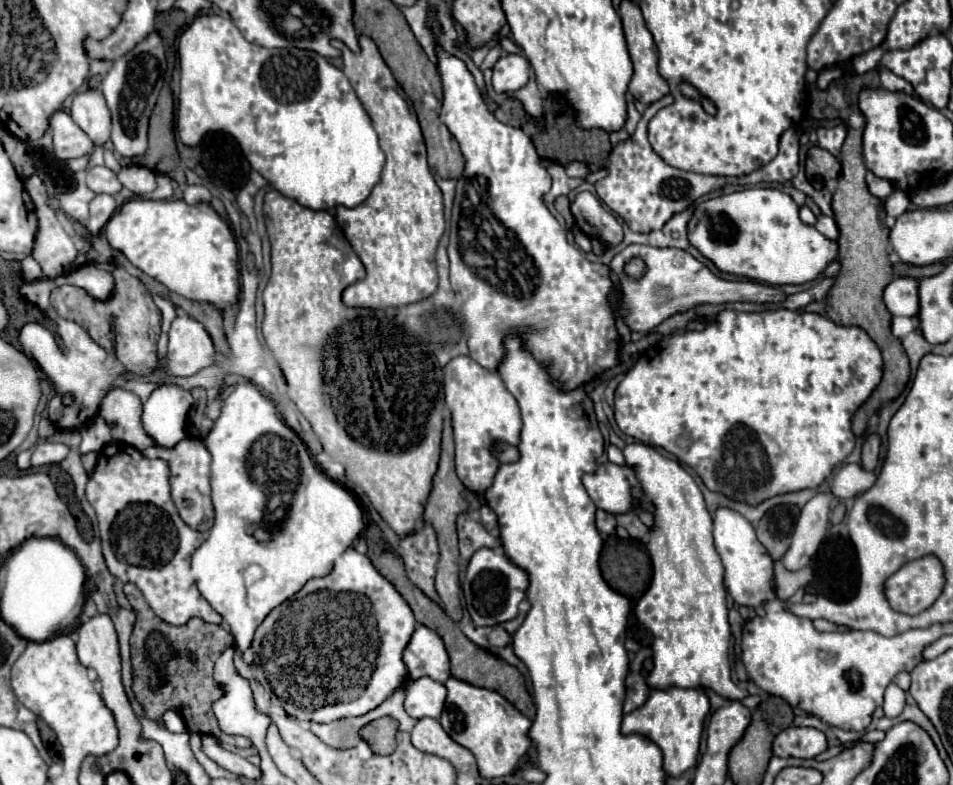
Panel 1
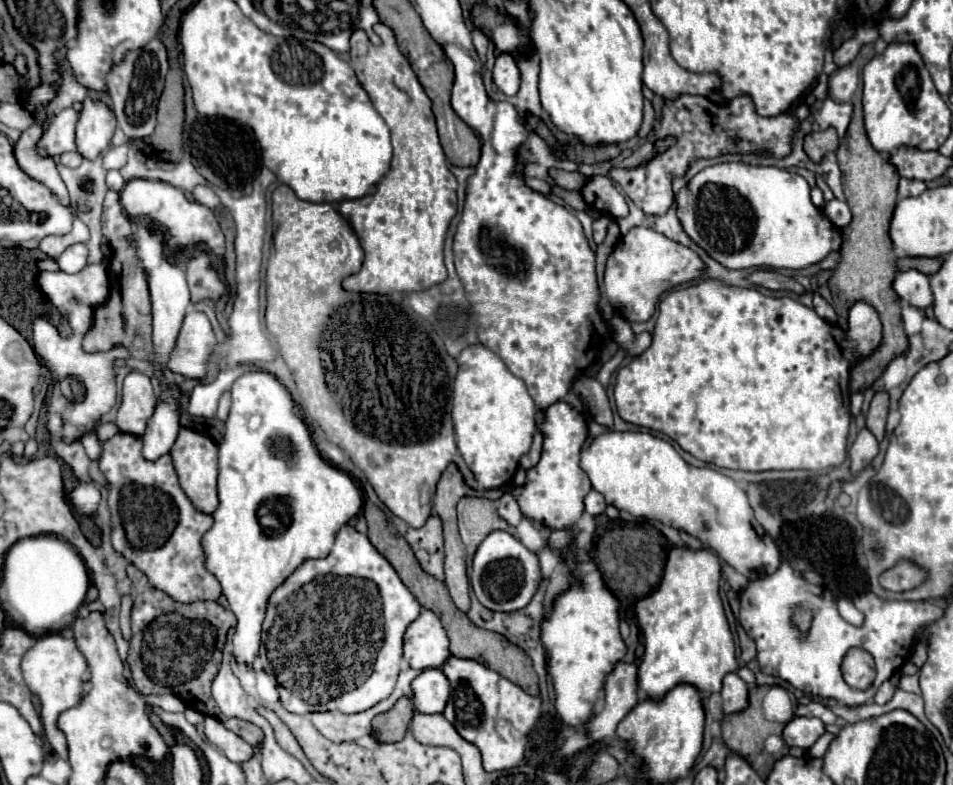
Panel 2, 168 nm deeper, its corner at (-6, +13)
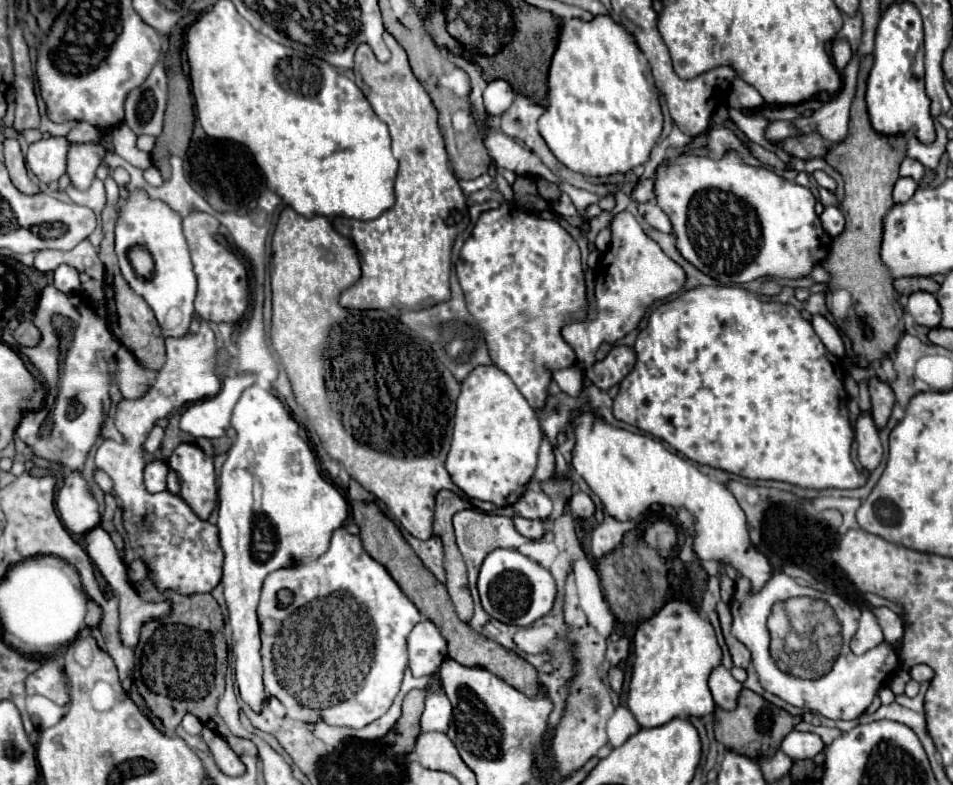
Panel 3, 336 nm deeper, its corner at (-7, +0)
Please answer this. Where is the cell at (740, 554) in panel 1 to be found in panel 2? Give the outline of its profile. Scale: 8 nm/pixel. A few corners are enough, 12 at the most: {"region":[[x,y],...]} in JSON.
{"region":[[642,431],[580,467],[608,505],[686,531],[742,575],[778,547],[746,491]]}

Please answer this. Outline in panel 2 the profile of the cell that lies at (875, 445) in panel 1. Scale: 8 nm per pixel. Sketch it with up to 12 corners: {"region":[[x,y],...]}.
{"region":[[888,393],[872,397],[866,427],[878,441],[884,437],[888,417]]}

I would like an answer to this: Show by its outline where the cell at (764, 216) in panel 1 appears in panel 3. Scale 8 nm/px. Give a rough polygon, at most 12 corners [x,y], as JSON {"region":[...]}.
{"region":[[679,156],[657,204],[721,284],[803,278],[831,246],[813,194]]}

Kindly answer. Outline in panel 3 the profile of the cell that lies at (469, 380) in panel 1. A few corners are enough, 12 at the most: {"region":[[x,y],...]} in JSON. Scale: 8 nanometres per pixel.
{"region":[[477,366],[445,466],[469,496],[511,506],[541,424],[513,380]]}

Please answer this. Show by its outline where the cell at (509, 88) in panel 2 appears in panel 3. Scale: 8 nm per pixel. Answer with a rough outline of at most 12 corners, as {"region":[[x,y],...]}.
{"region":[[493,80],[483,92],[489,116],[503,114],[515,92],[507,80]]}

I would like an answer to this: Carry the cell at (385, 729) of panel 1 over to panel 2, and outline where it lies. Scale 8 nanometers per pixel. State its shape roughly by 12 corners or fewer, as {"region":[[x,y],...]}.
{"region":[[398,699],[372,721],[378,743],[396,743],[414,715],[412,701]]}

